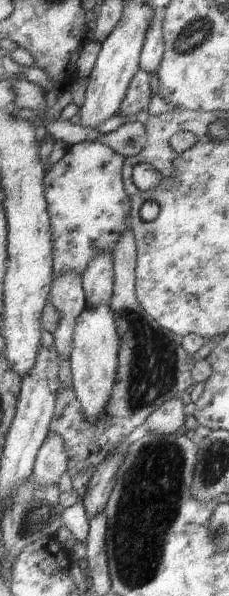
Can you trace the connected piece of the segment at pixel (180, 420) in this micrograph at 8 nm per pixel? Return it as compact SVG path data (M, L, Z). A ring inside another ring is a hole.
M173 398L158 408L147 419L145 427L159 434L177 434L185 432L186 398Z

